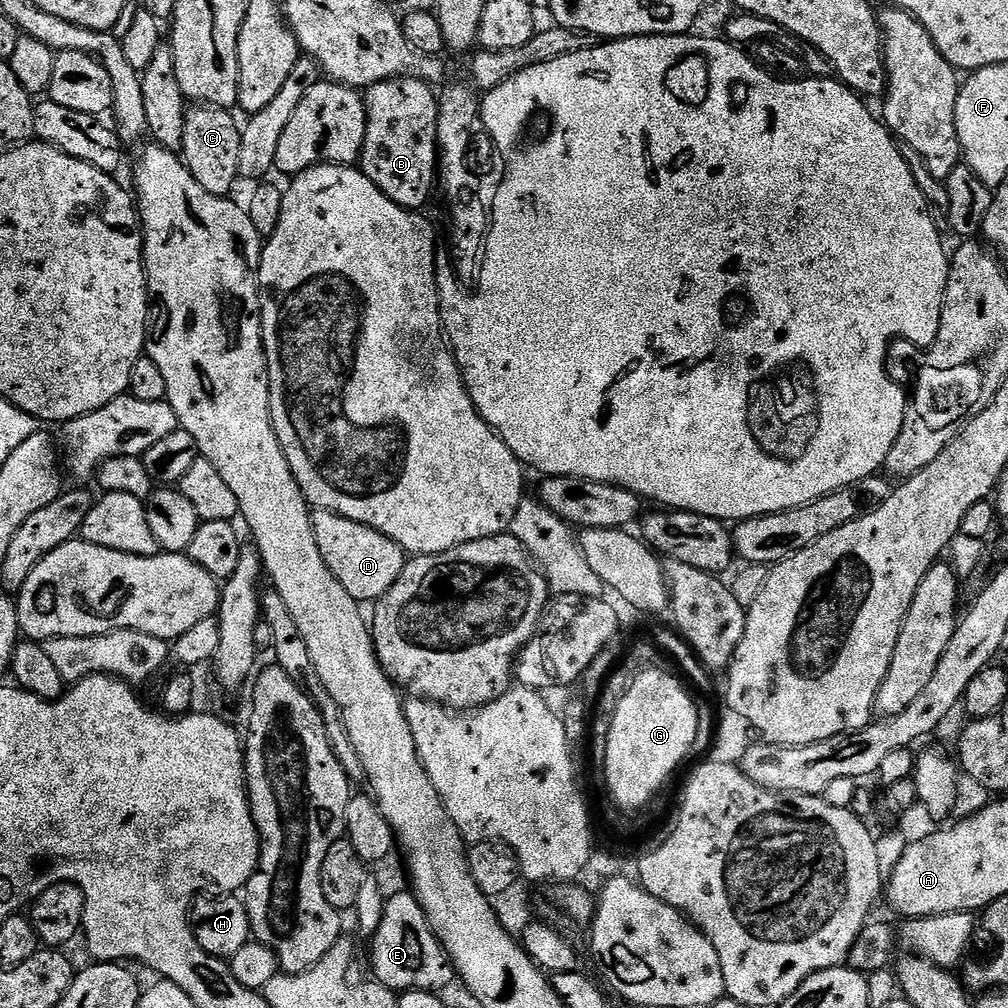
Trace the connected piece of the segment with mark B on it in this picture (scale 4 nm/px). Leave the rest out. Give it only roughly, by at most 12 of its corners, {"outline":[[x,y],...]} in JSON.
{"outline":[[411,74],[363,93],[359,167],[398,206],[438,180],[433,85]]}

